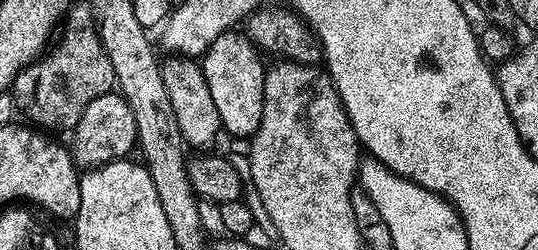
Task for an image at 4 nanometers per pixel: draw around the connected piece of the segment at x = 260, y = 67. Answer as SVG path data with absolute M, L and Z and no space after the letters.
M241 31L223 33L211 43L200 62L207 87L211 87L211 100L219 111L221 128L226 134L234 133L237 137L252 138L263 119L265 102L266 62L261 62L262 54L248 36Z

